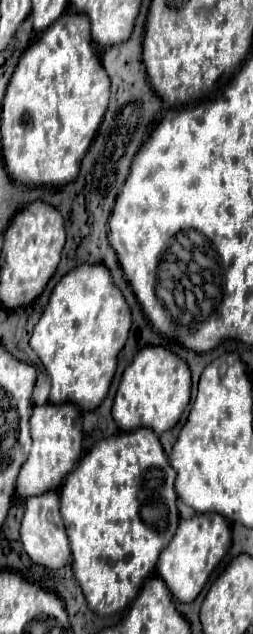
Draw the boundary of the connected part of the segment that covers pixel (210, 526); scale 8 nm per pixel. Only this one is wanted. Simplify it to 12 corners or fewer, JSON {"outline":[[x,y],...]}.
{"outline":[[222,515],[180,521],[158,575],[192,603],[232,545]]}

